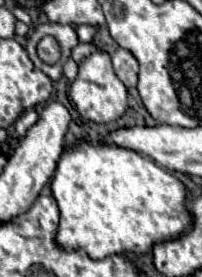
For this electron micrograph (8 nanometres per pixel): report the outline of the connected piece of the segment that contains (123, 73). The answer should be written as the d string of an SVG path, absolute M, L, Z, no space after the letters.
M117 47L117 51L113 53L113 69L117 73L117 77L127 85L127 87L135 87L137 85L137 71L139 71L139 63L133 57L131 51Z

